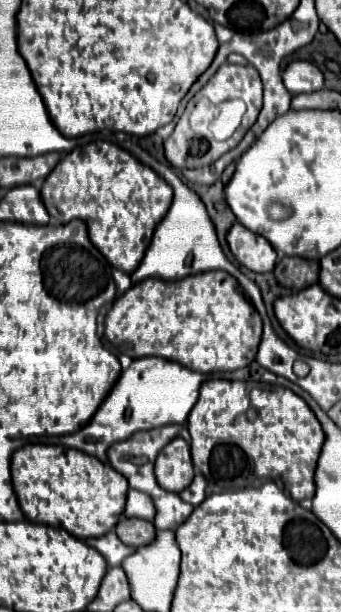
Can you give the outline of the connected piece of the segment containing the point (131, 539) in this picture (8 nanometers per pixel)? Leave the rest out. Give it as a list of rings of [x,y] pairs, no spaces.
[[[122,518],[116,526],[116,534],[126,546],[140,548],[154,540],[156,530],[154,530],[152,522],[138,520],[138,518]]]

